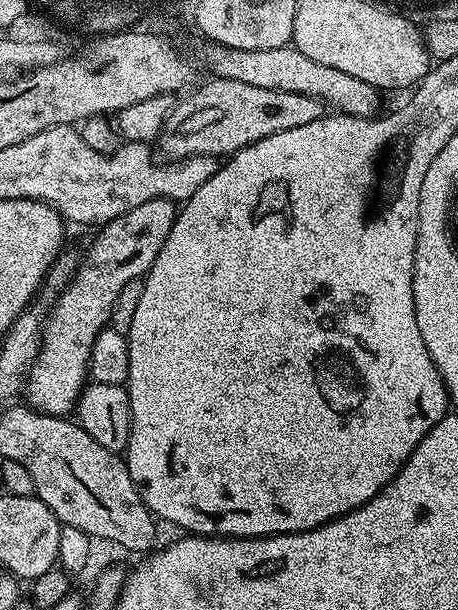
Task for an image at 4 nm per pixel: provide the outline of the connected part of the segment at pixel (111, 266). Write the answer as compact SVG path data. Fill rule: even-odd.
M152 200L143 202L143 206L135 206L127 214L109 221L100 229L101 232L93 240L89 248L89 257L84 257L83 263L78 267L73 280L60 293L59 299L52 305L53 313L47 316L47 323L43 328L43 343L41 354L37 357L33 371L27 380L28 403L36 411L44 412L46 416L68 417L74 411L77 398L87 383L89 371L89 355L95 346L97 335L107 328L110 323L113 307L127 282L141 280L149 271L151 262L163 250L163 242L167 242L167 234L171 234L171 226L177 221L178 205L171 200Z

